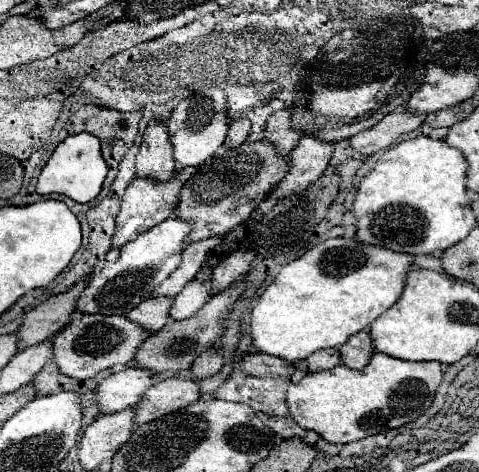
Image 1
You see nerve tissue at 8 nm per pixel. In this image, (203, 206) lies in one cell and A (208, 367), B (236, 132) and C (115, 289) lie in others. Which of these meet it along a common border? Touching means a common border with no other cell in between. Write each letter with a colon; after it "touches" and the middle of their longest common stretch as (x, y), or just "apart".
A: apart
B: touches (238, 146)
C: touches (188, 223)

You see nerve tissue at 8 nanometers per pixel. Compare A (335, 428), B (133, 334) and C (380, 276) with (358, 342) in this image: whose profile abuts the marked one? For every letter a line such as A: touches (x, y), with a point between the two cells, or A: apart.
A: touches (357, 369)
B: apart
C: touches (351, 335)

